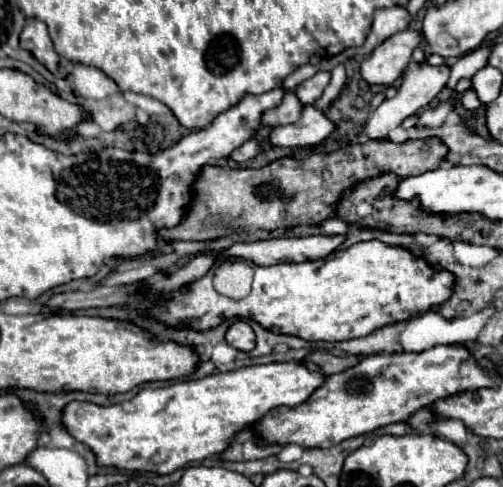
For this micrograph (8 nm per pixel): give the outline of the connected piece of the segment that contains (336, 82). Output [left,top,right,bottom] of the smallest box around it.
[313,64,347,110]

